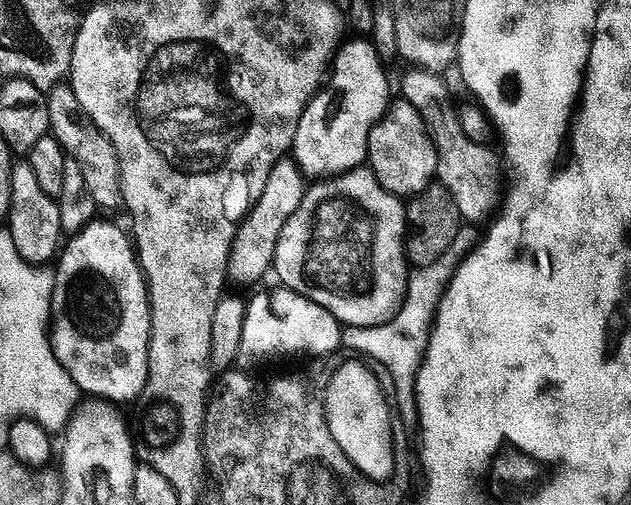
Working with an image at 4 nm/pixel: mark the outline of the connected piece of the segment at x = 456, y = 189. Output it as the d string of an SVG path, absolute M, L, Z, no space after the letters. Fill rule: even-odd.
M413 67L400 80L399 95L418 110L436 147L436 180L448 191L458 206L463 221L475 224L488 214L493 215L500 202L498 158L487 144L470 142L462 134L457 105L451 104L444 95L448 88L443 75L426 68ZM470 220L470 221L468 221Z

